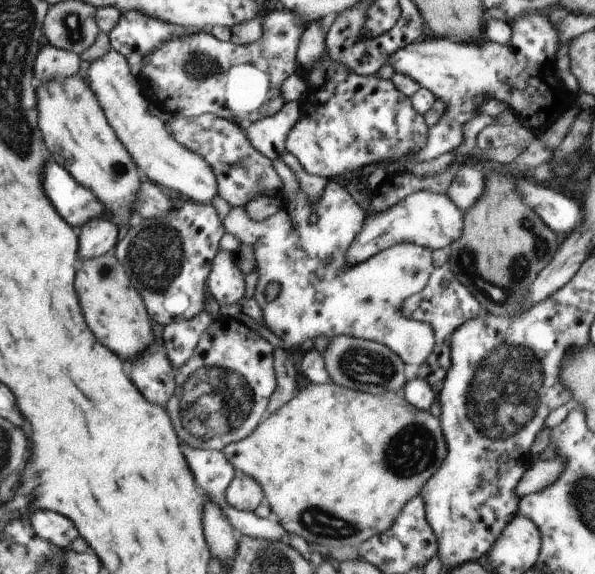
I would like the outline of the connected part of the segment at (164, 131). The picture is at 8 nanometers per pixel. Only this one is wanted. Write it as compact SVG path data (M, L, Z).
M110 48L102 57L90 62L85 78L96 94L108 121L121 142L141 165L149 181L158 184L171 194L182 196L199 204L211 204L219 196L219 185L213 167L196 152L183 146L172 135L169 122L149 113L150 100L145 95L141 81L131 72L127 59Z

